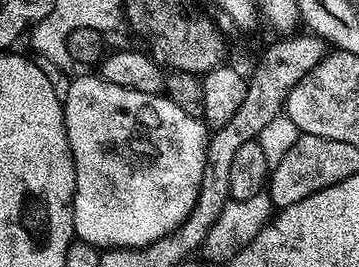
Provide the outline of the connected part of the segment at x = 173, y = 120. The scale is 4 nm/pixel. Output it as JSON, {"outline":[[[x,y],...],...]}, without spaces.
{"outline":[[[99,74],[75,76],[69,85],[64,104],[64,124],[72,150],[72,160],[76,170],[76,192],[72,198],[72,220],[76,230],[75,238],[90,245],[105,249],[143,249],[154,241],[158,241],[164,235],[169,235],[175,227],[187,219],[190,209],[195,205],[196,198],[200,195],[200,182],[204,172],[204,163],[208,160],[208,141],[210,131],[197,116],[182,113],[174,101],[170,101],[159,93],[134,92],[132,89],[122,88],[120,85],[111,84],[110,81],[101,78]]]}

